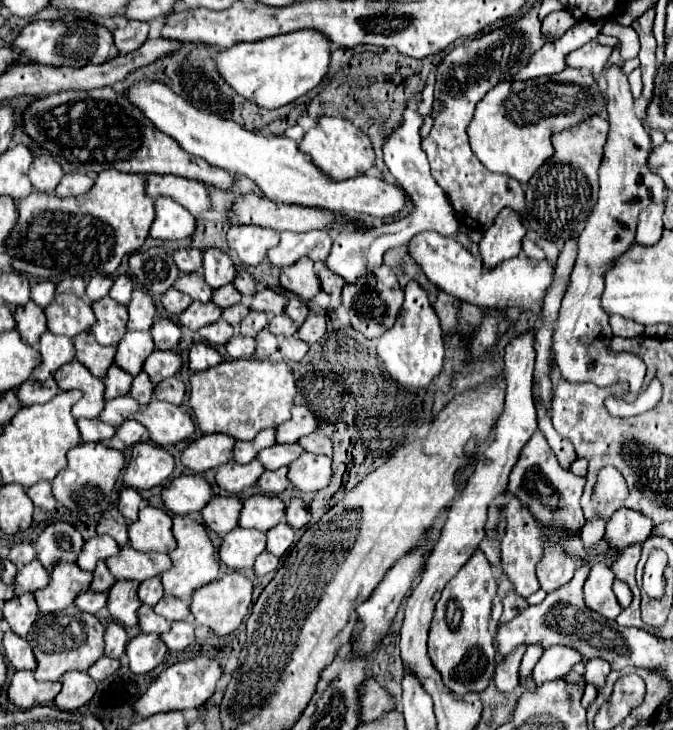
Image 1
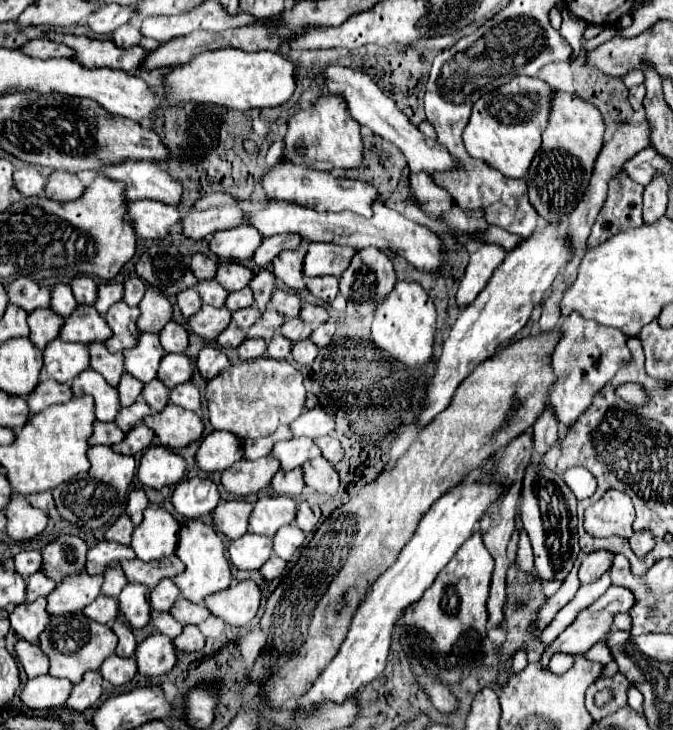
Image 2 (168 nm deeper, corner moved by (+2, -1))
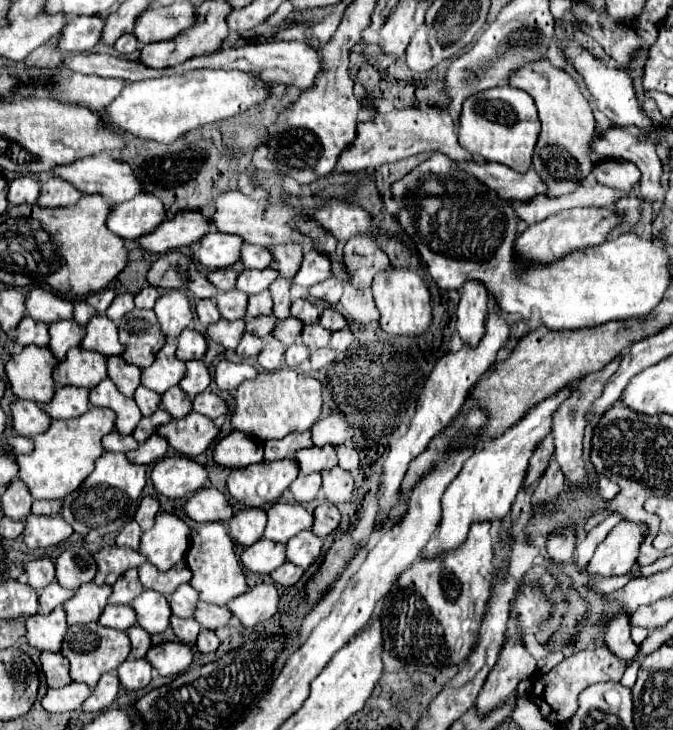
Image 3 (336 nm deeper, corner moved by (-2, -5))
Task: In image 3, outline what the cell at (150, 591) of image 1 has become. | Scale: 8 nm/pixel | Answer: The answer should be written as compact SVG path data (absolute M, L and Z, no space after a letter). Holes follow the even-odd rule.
M180 585L170 597L168 603L176 617L192 617L194 605L198 603L198 591L190 585Z

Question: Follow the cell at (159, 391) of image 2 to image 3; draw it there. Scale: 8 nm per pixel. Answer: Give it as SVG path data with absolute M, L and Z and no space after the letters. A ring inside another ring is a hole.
M172 387L172 389L168 389L168 391L162 395L162 407L164 407L174 419L186 417L186 415L192 411L190 397L188 397L180 387Z

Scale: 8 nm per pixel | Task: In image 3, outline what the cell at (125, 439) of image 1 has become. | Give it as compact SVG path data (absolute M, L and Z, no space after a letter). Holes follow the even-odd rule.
M152 435L148 441L144 441L138 449L136 449L136 463L140 465L148 465L148 463L154 463L158 459L162 459L168 451L168 445L166 445L166 439L162 439L160 435Z

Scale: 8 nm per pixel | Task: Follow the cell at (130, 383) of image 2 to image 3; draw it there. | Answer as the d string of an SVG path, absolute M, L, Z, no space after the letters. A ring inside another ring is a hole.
M140 385L140 387L136 389L134 401L136 401L136 405L140 407L142 415L144 415L144 417L150 417L156 409L160 409L162 395L160 395L160 393L156 393L156 391L152 391L152 389L146 389L144 385Z

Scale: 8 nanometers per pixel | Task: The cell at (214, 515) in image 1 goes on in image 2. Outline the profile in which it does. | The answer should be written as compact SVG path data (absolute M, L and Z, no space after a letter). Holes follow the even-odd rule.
M222 501L212 513L214 527L228 539L238 539L248 531L248 517L252 513L252 503L248 501Z

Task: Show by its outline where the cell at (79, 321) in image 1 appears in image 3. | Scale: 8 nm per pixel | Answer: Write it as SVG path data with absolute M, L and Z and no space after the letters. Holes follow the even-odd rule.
M96 315L88 323L88 333L82 341L82 349L90 349L110 357L110 355L122 355L124 347L118 341L116 325L108 317Z

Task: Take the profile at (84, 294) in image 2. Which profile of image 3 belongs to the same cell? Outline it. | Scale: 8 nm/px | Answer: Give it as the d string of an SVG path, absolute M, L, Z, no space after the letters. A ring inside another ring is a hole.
M102 289L102 291L98 291L98 293L88 295L86 303L92 305L100 315L104 315L106 309L110 307L110 303L114 301L114 297L116 297L116 291L114 291L114 289Z

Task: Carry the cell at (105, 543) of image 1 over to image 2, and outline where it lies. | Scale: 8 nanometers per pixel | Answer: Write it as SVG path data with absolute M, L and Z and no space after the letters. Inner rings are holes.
M100 541L88 551L88 561L86 561L86 571L88 575L100 575L104 573L106 565L112 561L124 561L124 559L134 559L134 551L128 545L118 545L114 541Z

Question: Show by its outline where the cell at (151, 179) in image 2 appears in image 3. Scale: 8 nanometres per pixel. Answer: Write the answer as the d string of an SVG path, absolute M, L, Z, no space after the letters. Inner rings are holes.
M98 153L98 155L90 155L90 157L82 157L78 161L74 161L72 165L58 165L54 167L54 171L50 171L54 177L60 177L64 181L68 181L70 185L74 185L76 189L80 189L80 193L88 193L88 195L100 195L104 197L108 203L122 203L132 199L134 195L138 195L142 191L142 185L138 183L138 179L134 177L132 169L128 167L128 163L116 159L110 153Z

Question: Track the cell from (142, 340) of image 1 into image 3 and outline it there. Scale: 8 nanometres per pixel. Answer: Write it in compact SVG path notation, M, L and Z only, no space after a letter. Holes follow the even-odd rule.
M168 341L156 355L156 361L142 371L142 385L166 393L166 389L182 381L182 375L186 375L186 363L176 357L176 341Z

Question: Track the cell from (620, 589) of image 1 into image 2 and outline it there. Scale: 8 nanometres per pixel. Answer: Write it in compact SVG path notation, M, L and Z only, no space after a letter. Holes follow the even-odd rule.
M610 585L608 591L606 591L596 603L592 603L588 609L584 609L584 611L576 617L576 621L574 621L570 627L566 627L566 629L546 647L544 655L540 657L542 669L548 669L550 657L552 657L554 653L568 653L568 655L578 655L578 653L582 653L582 655L584 655L592 645L596 645L596 643L604 637L604 633L610 631L614 613L628 613L632 605L634 605L634 595L632 595L632 591L628 591L628 589L624 589L624 587Z

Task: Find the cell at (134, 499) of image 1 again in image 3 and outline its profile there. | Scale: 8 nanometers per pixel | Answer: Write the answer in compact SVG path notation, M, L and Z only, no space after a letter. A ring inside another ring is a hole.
M146 495L146 497L140 501L140 507L138 507L138 511L136 511L136 521L138 521L138 525L140 525L144 531L152 529L154 517L156 517L158 511L160 511L158 499L152 497L152 495Z

